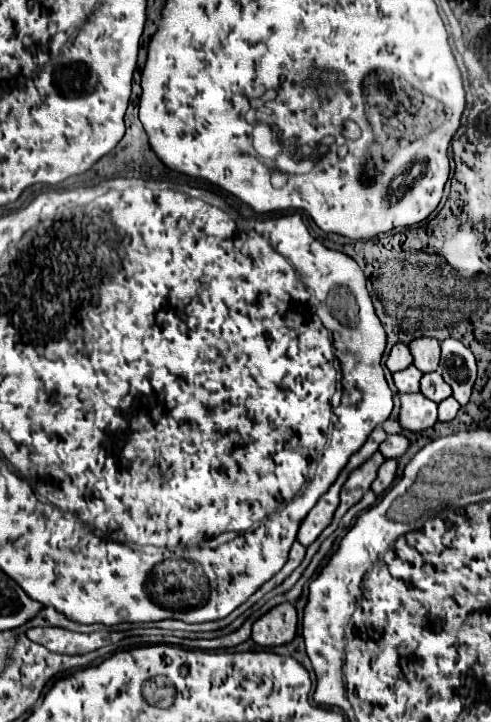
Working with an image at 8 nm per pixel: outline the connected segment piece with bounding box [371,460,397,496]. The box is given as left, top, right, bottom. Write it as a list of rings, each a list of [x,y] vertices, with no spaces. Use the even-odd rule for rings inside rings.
[[[385,460],[377,472],[377,480],[371,484],[371,490],[381,496],[395,480],[395,472],[397,472],[397,462],[395,460]]]

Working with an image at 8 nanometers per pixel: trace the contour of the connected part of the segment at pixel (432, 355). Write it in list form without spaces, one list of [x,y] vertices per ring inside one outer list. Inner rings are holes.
[[[415,338],[413,342],[409,342],[409,350],[413,354],[413,366],[419,368],[423,374],[437,370],[441,350],[435,338]]]

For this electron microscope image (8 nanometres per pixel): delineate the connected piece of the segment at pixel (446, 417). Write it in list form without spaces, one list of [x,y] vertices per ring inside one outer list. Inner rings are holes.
[[[447,398],[445,402],[439,404],[439,422],[451,422],[457,416],[459,404],[453,398]]]

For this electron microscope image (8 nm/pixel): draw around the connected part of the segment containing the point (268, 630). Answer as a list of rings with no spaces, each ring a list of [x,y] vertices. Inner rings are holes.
[[[283,602],[261,616],[251,630],[251,640],[259,646],[281,646],[295,638],[297,610],[293,604]]]

